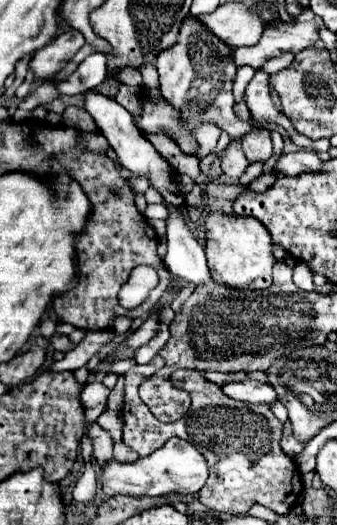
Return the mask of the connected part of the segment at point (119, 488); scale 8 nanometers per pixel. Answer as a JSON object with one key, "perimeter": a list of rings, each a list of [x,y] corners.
{"perimeter":[[[171,438],[163,448],[155,450],[153,454],[139,458],[137,462],[131,464],[121,464],[115,458],[109,460],[109,464],[101,472],[101,482],[103,482],[103,492],[107,496],[165,496],[171,492],[177,494],[189,494],[189,492],[199,492],[207,480],[207,460],[203,460],[203,454],[185,440]]]}

